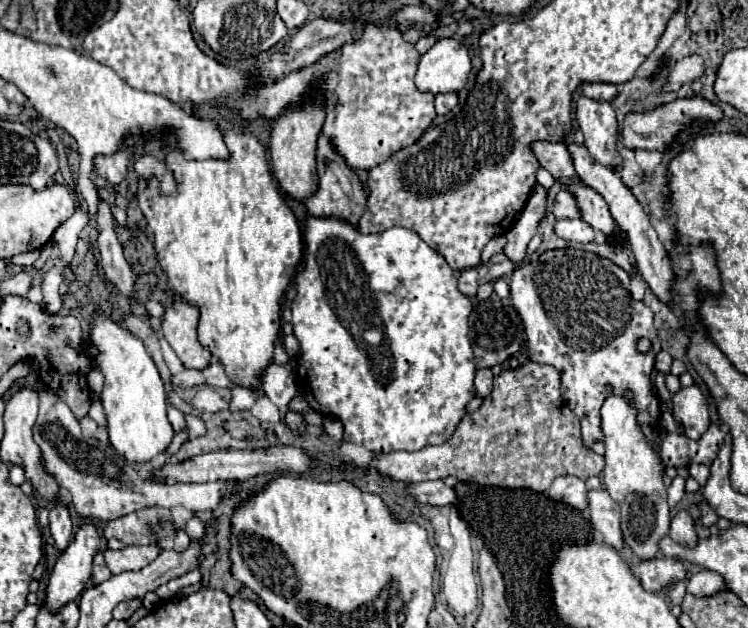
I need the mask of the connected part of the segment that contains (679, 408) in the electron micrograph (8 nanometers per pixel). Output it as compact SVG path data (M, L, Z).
M696 385L682 387L678 393L674 393L672 409L676 423L682 423L684 435L690 439L698 439L710 427L708 405Z

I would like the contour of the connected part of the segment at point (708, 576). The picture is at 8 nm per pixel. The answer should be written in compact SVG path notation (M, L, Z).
M702 569L688 579L688 593L696 595L696 597L710 597L710 595L716 595L724 589L728 591L724 577L718 575L716 571L710 571L710 569Z

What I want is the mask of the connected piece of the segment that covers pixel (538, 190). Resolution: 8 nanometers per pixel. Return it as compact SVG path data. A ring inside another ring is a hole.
M536 185L530 199L526 201L526 207L520 211L514 227L506 233L508 243L504 247L504 253L516 263L524 261L526 245L538 231L540 221L546 217L546 197L546 189L542 185Z

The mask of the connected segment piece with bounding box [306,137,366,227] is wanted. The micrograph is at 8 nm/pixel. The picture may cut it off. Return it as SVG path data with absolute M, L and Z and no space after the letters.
M326 137L318 139L316 157L318 157L320 185L318 185L318 191L306 201L306 207L308 207L310 215L314 215L314 217L336 217L336 219L342 219L342 221L350 223L352 227L356 227L362 213L366 211L366 195L364 195L364 189L362 189L362 183L360 183L358 175L334 151L334 147L330 145L330 141Z

